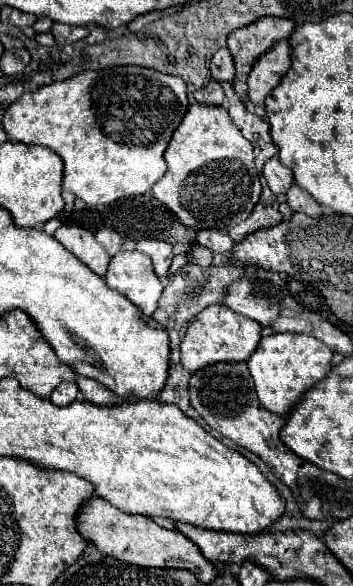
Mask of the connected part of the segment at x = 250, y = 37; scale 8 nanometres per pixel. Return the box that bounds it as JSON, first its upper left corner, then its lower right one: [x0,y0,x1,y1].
[227,17,295,101]

